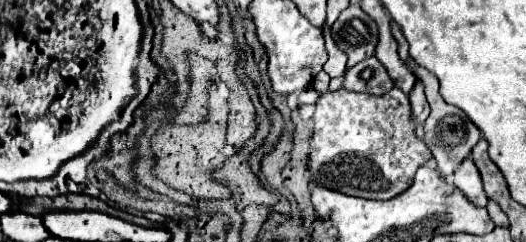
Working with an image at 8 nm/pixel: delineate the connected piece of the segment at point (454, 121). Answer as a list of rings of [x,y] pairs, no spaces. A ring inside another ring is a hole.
[[[410,59],[406,61],[406,67],[422,81],[424,93],[426,93],[426,99],[428,99],[428,105],[430,105],[430,115],[424,121],[424,143],[426,143],[426,147],[430,147],[430,153],[436,161],[436,167],[438,167],[440,175],[444,179],[450,179],[454,169],[462,163],[462,159],[466,159],[470,155],[472,147],[478,143],[480,131],[458,107],[444,103],[444,99],[438,93],[438,79],[434,79],[434,75],[430,71],[422,69],[420,65],[414,65]]]

